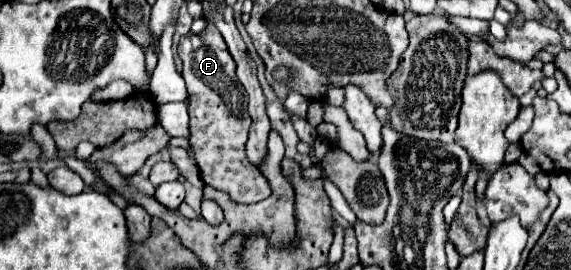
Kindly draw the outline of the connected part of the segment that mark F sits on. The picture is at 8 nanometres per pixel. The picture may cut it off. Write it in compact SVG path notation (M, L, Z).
M208 18L200 34L188 34L178 44L178 56L184 62L182 76L188 88L188 114L190 114L190 146L196 154L200 176L204 184L226 192L238 204L262 202L270 196L270 184L246 158L246 140L250 130L248 98L244 86L236 78L236 62L228 46Z

